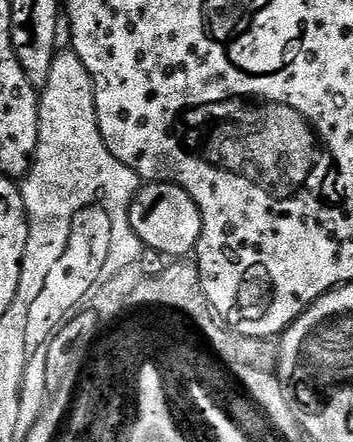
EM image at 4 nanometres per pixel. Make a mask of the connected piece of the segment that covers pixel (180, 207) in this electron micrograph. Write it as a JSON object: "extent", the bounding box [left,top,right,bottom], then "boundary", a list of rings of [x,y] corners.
{"extent":[129,182,201,258],"boundary":[[[147,182],[129,206],[129,222],[144,249],[160,252],[167,258],[187,258],[194,253],[201,238],[201,210],[185,190],[176,184]]]}

